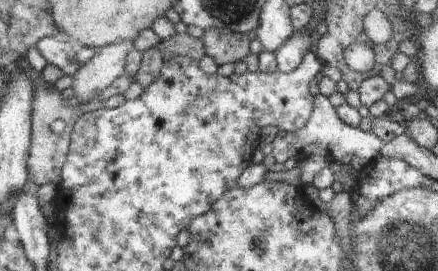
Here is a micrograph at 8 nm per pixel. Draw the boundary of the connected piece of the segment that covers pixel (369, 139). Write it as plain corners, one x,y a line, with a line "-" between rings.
320,94
314,98
313,116
306,122
306,126
296,132
278,131
272,144
271,155
274,156
275,162
283,163
290,158
300,161
302,157
306,158
310,154
324,156
329,161
341,161
344,156
358,156
358,158
373,162
381,156
380,150
384,146
384,142
375,134
342,122
335,107
330,103
329,97

